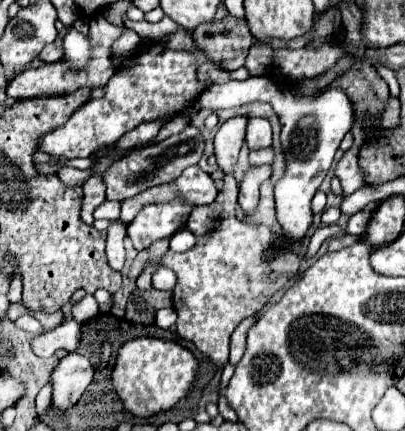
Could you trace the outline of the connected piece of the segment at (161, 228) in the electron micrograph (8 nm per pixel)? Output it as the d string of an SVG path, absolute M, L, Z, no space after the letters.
M180 200L144 206L128 224L128 236L136 250L144 250L154 240L172 236L172 232L176 232L176 228L180 226L180 220L184 220L184 216L188 214L188 206Z

